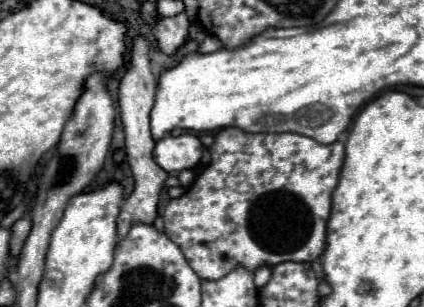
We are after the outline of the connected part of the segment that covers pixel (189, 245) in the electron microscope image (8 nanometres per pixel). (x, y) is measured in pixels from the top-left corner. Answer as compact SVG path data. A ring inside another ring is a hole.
M227 127L227 129L221 129L217 135L215 135L215 141L219 143L213 143L209 153L211 153L211 163L207 165L207 169L195 179L195 183L191 185L191 189L181 195L179 199L171 199L169 205L165 207L165 213L163 213L163 221L165 221L165 233L167 237L177 243L189 263L189 267L199 275L199 279L203 281L217 281L221 277L225 277L229 271L237 269L237 267L245 267L247 271L257 271L259 267L275 267L279 263L285 263L285 261L315 261L321 251L325 251L325 223L329 221L329 203L331 203L331 193L333 193L333 187L337 185L337 179L339 179L339 171L341 171L341 153L343 153L343 159L345 159L345 147L343 143L333 143L333 145L321 145L317 141L313 141L311 137L303 137L303 135L297 135L297 133L247 133L247 131L241 131L237 127Z

